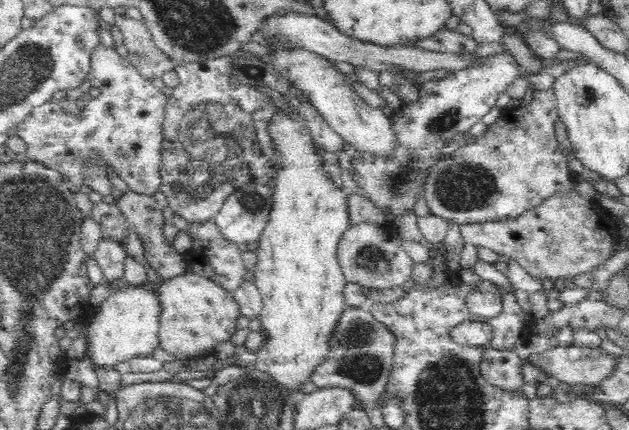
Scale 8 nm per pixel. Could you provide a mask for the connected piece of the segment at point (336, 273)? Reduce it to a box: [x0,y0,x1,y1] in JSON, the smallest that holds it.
[253,112,349,393]

